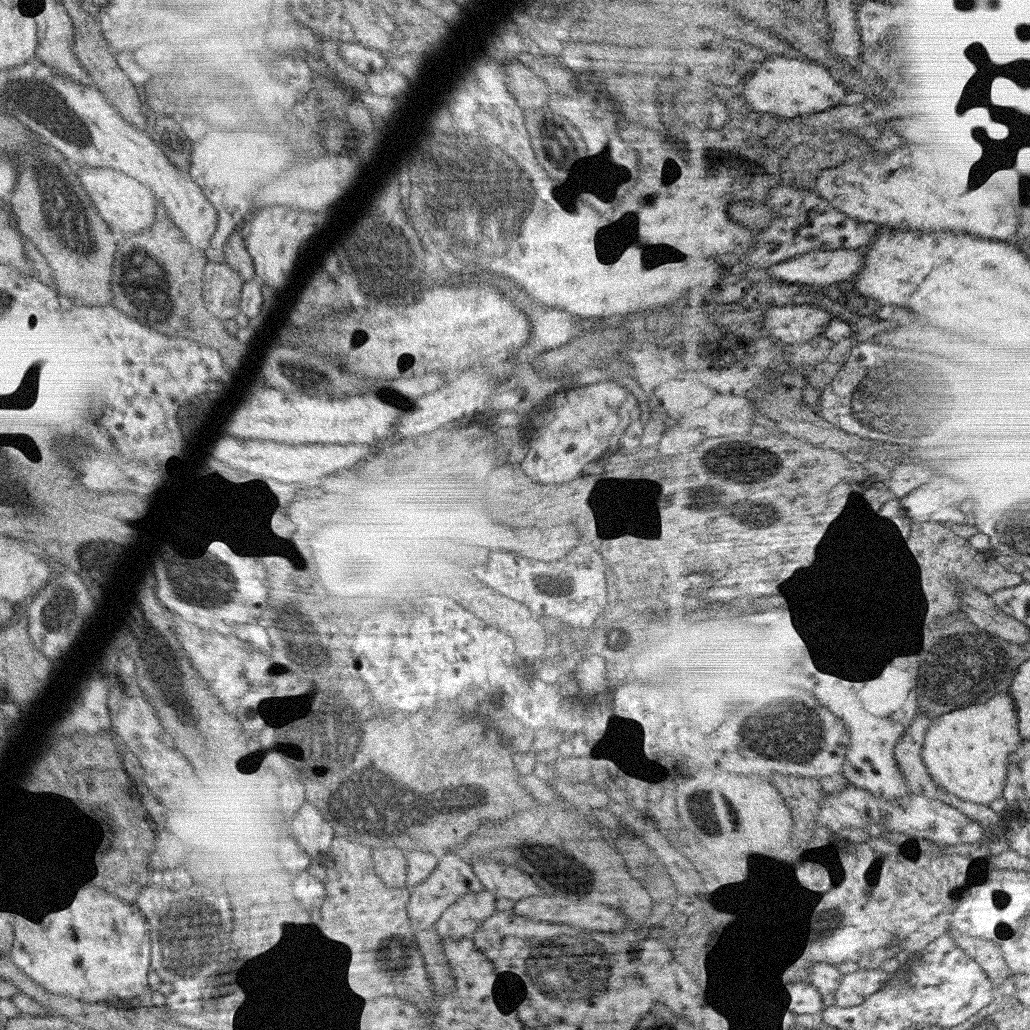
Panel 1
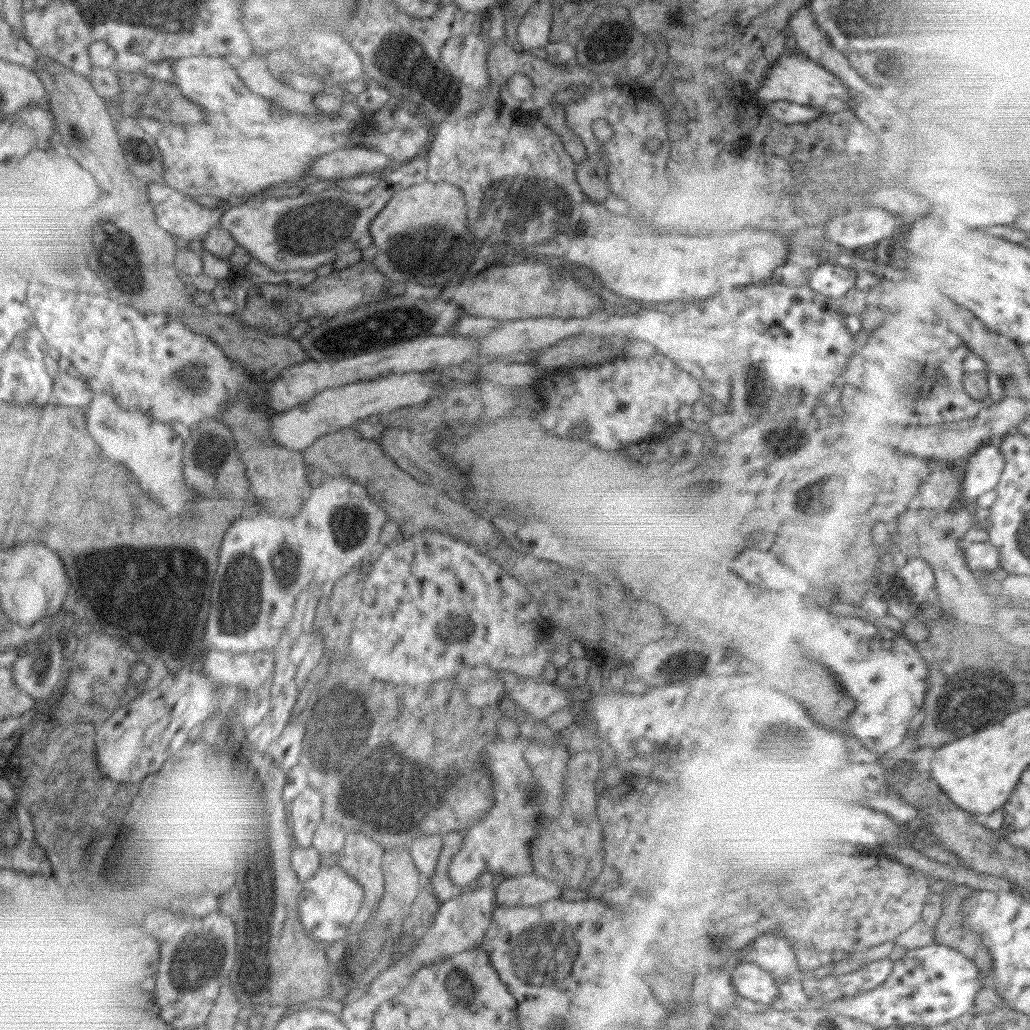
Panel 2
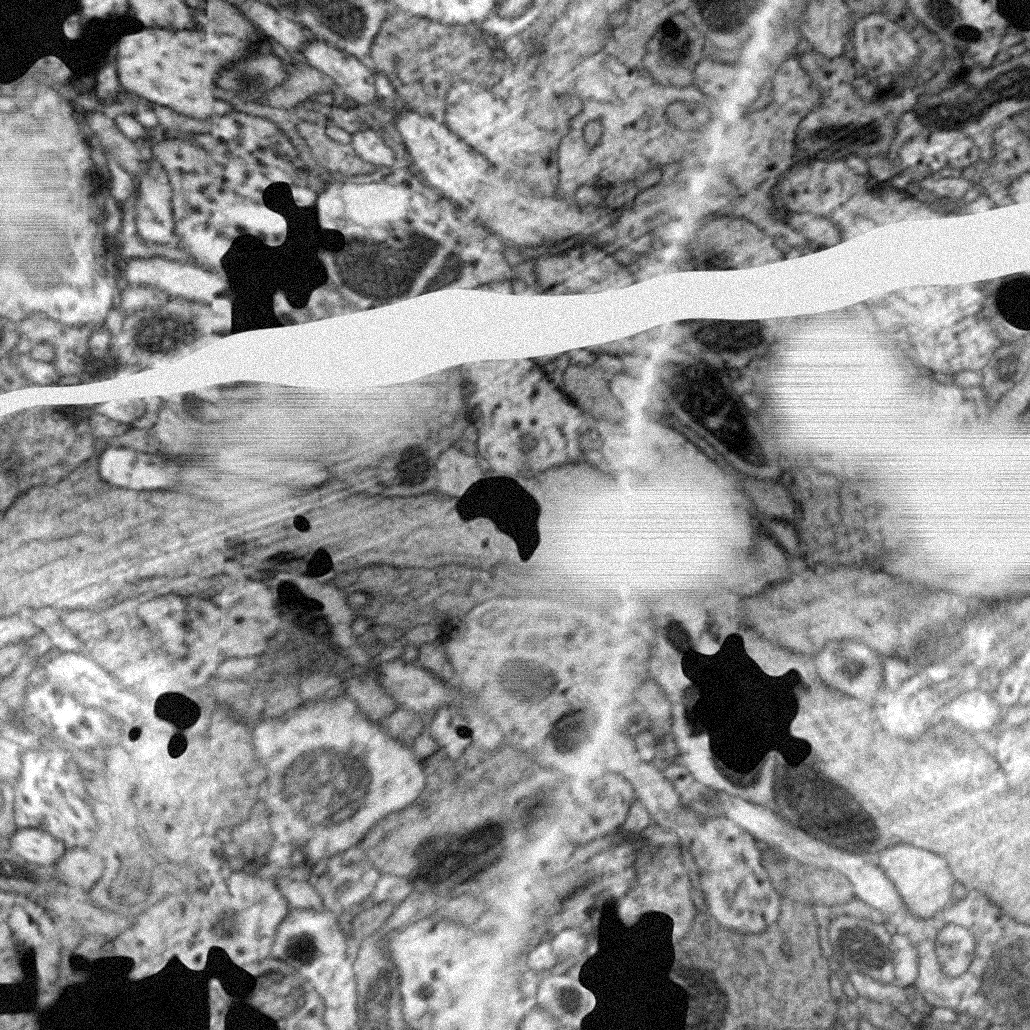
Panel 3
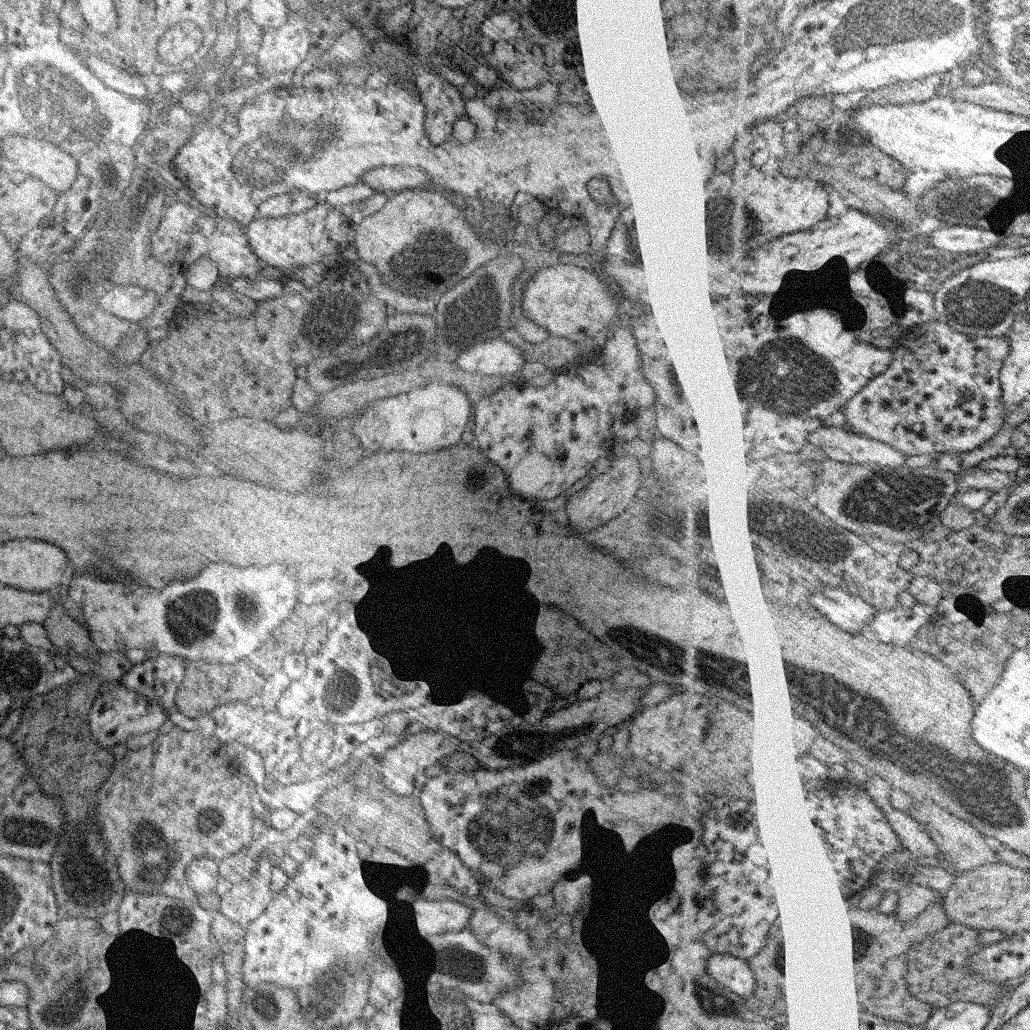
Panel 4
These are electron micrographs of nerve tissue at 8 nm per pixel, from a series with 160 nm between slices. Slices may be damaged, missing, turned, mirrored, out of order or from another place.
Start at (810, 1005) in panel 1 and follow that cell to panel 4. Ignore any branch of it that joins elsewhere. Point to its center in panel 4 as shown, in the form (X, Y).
(734, 974)

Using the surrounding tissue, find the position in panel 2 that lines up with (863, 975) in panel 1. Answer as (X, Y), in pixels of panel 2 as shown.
(832, 977)

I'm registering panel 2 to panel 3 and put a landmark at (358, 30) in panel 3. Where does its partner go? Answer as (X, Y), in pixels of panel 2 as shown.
(903, 176)

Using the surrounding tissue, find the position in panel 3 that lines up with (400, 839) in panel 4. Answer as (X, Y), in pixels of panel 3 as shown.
(412, 852)

